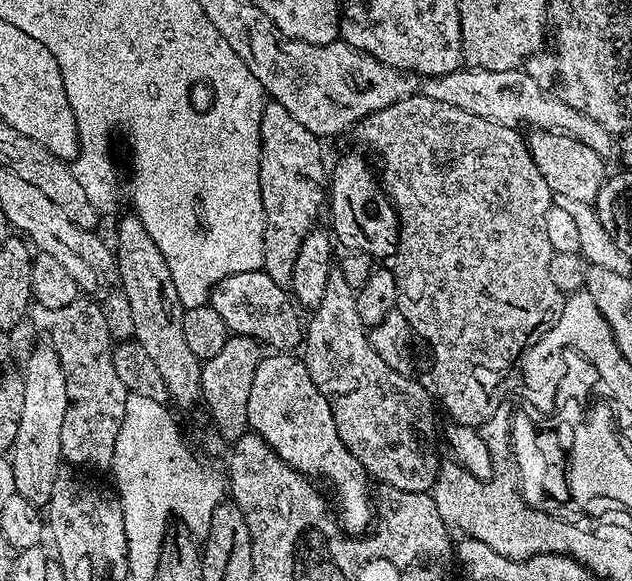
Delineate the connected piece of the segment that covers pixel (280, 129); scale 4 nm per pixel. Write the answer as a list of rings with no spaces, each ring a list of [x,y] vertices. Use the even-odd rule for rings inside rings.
[[[264,102],[259,126],[259,188],[264,221],[261,270],[282,287],[291,282],[297,253],[301,253],[301,241],[305,241],[310,231],[316,230],[318,223],[315,222],[329,203],[323,151],[319,143],[320,136],[309,133],[285,105]]]

